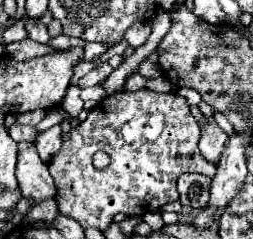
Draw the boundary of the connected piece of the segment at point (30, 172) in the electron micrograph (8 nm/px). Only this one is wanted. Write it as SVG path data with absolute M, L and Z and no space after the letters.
M36 147L18 151L16 179L22 191L22 197L32 197L34 203L40 203L56 195L56 185L48 173L48 165L38 157Z

